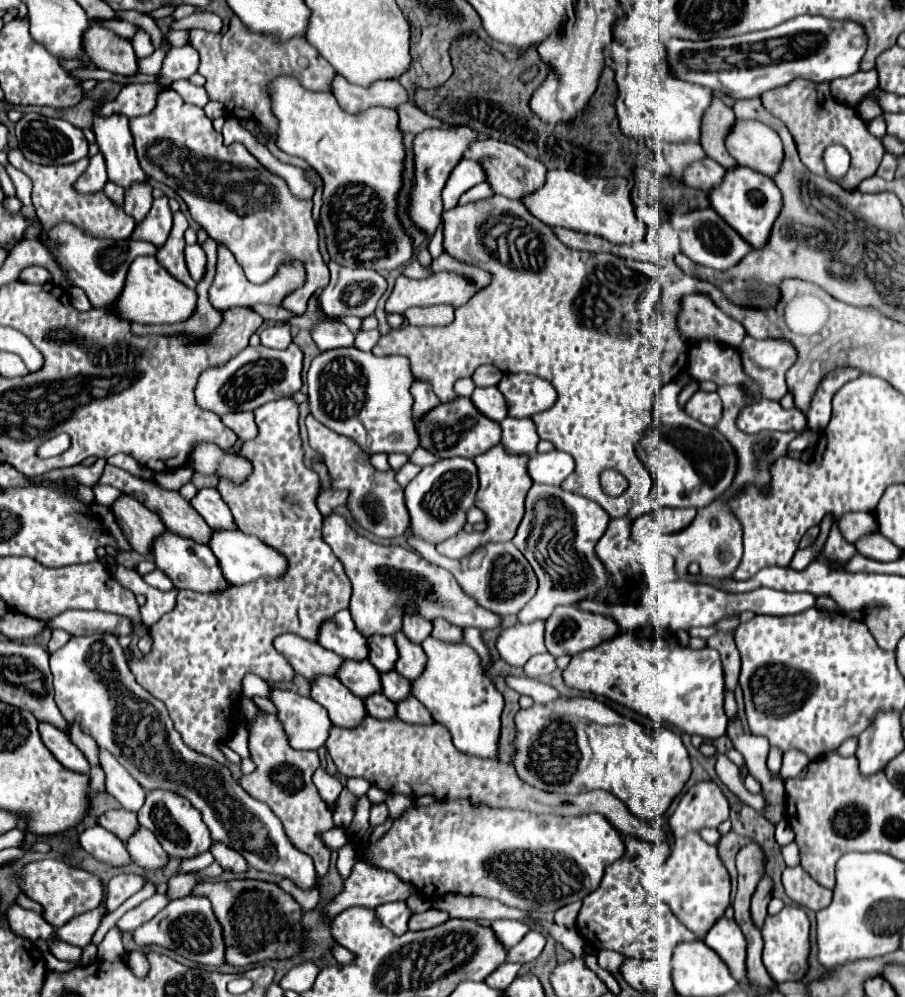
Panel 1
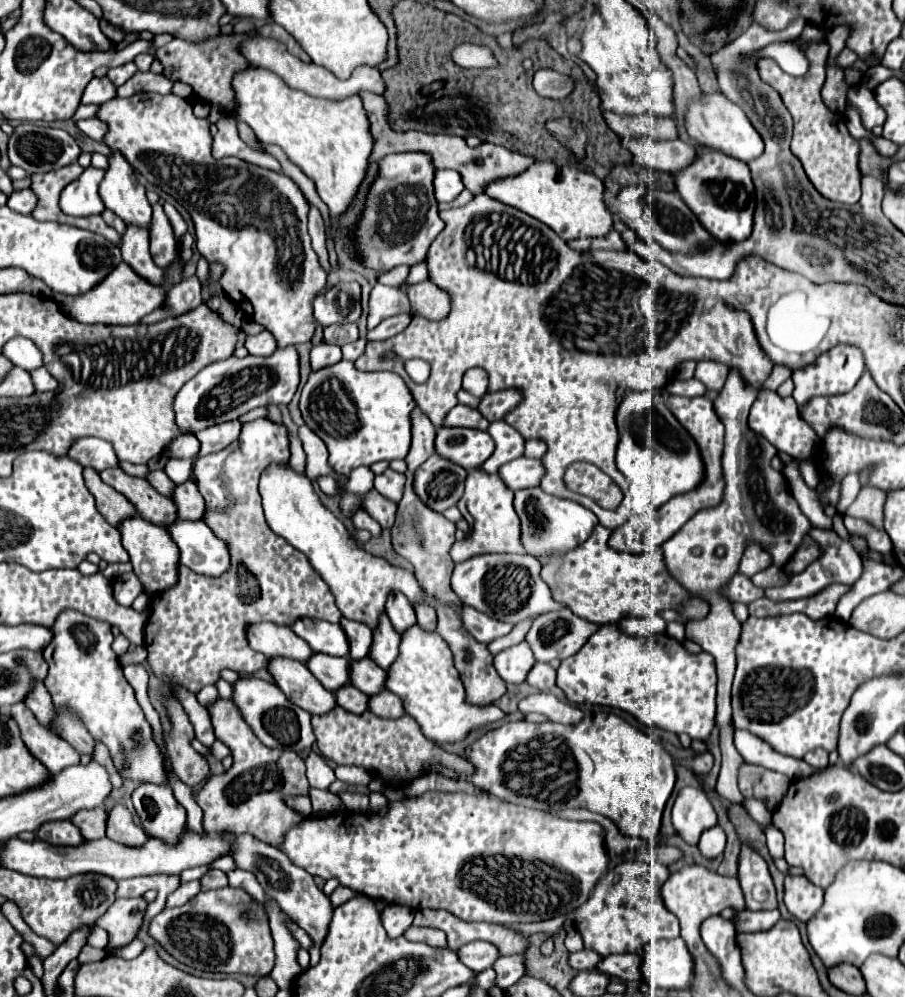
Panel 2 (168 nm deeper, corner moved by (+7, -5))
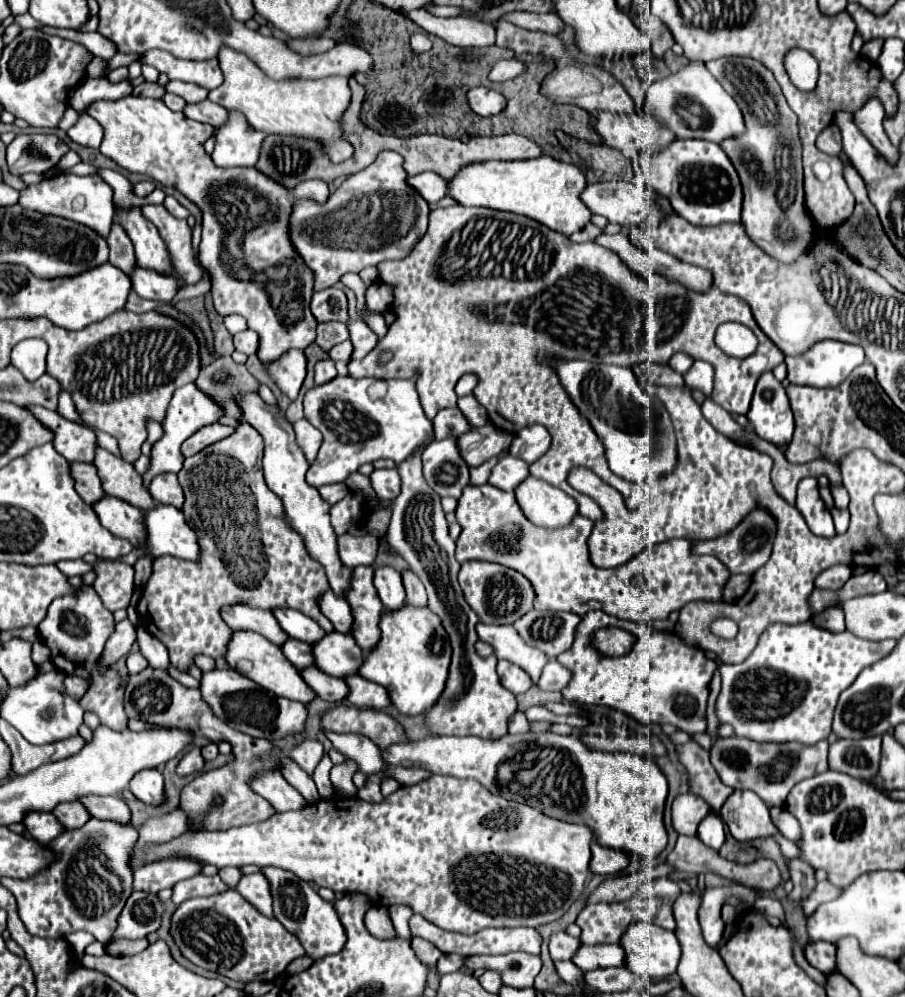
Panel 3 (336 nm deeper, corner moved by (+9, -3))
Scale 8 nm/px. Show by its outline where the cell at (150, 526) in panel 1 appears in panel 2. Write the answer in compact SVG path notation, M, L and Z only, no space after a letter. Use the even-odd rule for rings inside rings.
M86 467L84 469L84 481L86 481L88 491L96 499L96 509L104 515L106 521L110 521L110 525L118 527L118 523L122 519L136 515L134 505L130 501L126 501L126 497L122 497L122 493L118 493L116 489L108 487L104 481L100 481L98 471Z

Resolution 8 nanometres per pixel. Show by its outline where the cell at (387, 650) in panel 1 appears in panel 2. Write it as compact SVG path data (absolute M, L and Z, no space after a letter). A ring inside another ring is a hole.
M340 619L342 629L346 631L348 645L350 645L350 659L364 659L370 653L372 645L372 629L368 625L362 625L358 621L346 621Z

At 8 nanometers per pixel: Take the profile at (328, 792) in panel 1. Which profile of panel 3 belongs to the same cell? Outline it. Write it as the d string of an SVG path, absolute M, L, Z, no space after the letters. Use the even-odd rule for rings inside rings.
M306 739L306 741L302 741L302 743L290 753L292 761L296 761L296 763L300 765L300 769L304 769L308 775L314 775L314 769L316 769L316 765L320 763L322 755L324 755L324 749L322 749L322 745L320 745L316 739Z

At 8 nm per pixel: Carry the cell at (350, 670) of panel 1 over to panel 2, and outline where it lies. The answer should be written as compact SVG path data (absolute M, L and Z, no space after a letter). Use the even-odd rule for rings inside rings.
M314 653L306 663L306 667L328 691L336 691L342 685L350 683L348 679L350 661L346 657L330 657L324 653Z

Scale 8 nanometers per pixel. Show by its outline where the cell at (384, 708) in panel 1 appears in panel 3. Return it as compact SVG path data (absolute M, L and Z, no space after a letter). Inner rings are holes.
M316 667L316 671L300 671L304 675L304 681L316 691L316 695L324 701L338 703L348 697L348 685L342 679L336 679L332 675L326 675Z

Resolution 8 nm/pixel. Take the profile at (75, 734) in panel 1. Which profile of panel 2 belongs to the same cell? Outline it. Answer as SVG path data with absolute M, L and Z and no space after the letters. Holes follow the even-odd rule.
M36 681L34 689L26 695L26 707L34 713L34 717L46 725L46 721L50 723L50 719L54 717L54 705L52 705L52 697L44 687L44 681Z

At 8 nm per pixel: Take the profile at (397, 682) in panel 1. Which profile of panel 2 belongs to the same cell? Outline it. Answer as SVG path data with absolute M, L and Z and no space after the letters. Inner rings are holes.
M370 657L366 661L350 661L350 683L366 695L374 695L384 689L386 671L378 669Z

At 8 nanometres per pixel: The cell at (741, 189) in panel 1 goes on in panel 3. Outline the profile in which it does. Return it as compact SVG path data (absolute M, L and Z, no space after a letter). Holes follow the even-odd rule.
M676 139L664 151L648 153L648 165L648 177L654 189L666 195L672 207L676 207L676 213L688 223L700 227L740 223L742 185L732 161L720 145L700 139Z

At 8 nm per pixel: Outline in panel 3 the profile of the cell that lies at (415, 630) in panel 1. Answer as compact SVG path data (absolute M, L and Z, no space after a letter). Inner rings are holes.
M378 567L374 573L374 587L386 611L398 611L400 607L404 607L406 593L402 585L402 575L398 571L392 571L388 567Z

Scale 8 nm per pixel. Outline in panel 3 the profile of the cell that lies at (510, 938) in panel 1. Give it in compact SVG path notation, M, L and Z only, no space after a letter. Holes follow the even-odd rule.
M444 953L444 955L438 959L436 969L438 969L440 975L452 973L452 971L462 971L462 969L464 969L464 961L466 961L464 955L458 955L458 953Z

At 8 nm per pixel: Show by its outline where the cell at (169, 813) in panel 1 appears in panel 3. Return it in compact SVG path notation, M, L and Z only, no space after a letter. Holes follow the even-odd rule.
M156 769L140 771L132 783L130 791L146 805L162 805L164 803L164 777Z

